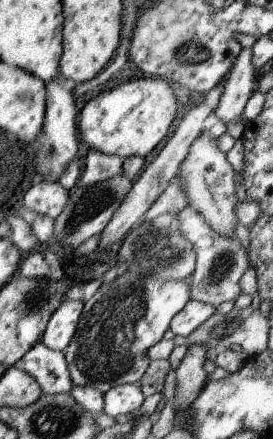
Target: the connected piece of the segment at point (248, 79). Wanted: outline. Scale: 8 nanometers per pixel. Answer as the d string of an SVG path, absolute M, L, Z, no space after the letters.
M251 47L241 48L225 82L215 114L224 123L242 117L242 111L248 99L256 91L257 71L252 65L253 51Z

